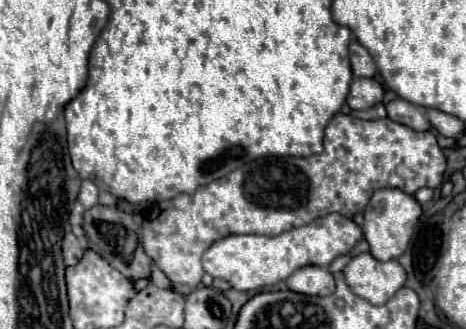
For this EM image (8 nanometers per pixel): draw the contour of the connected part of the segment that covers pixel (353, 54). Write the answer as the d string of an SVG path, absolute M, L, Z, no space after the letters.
M358 41L350 43L350 63L352 63L354 77L374 77L376 73L376 65L370 53Z

